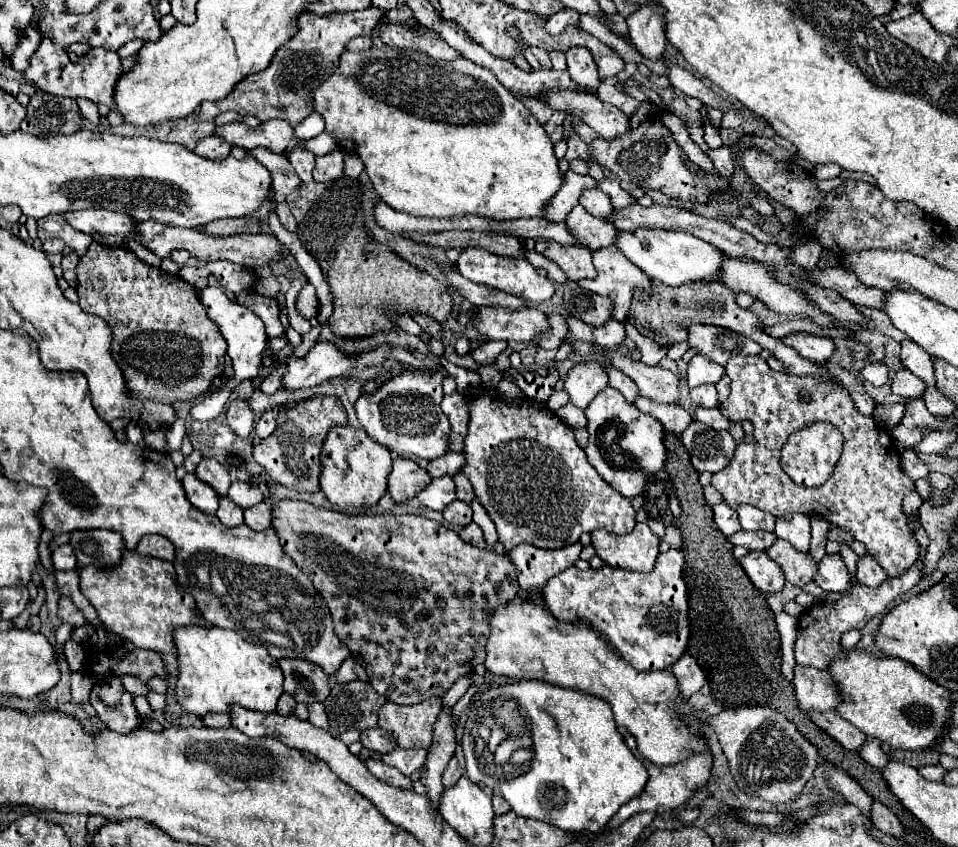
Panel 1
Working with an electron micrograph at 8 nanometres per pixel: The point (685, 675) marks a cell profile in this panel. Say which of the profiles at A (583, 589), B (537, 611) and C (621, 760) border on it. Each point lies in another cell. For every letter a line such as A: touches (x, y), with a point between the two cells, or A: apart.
A: touches (677, 660)
B: touches (676, 685)
C: apart

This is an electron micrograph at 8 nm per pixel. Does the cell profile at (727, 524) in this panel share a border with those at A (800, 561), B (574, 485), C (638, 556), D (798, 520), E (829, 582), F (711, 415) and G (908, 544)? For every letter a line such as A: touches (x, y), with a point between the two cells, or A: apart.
A: apart
B: apart
C: apart
D: apart
E: apart
F: apart
G: touches (729, 505)

